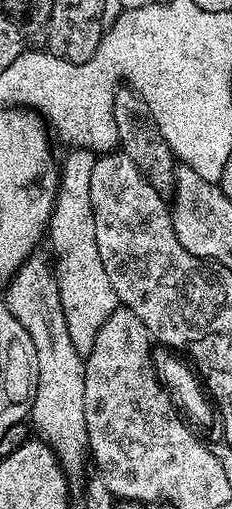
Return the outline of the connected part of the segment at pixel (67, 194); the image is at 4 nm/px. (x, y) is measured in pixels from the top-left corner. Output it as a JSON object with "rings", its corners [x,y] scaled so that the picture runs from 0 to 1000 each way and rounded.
{"rings":[[[323,291],[289,297],[284,316],[259,322],[250,383],[233,387],[233,417],[207,442],[207,479],[233,485],[250,513],[224,525],[250,546],[250,583],[276,601],[276,633],[293,633],[293,658],[341,699],[388,697],[414,680],[414,656],[466,633],[466,625],[517,601],[431,515],[431,491],[414,491],[414,436],[397,428],[388,352],[409,301],[379,293]]]}

